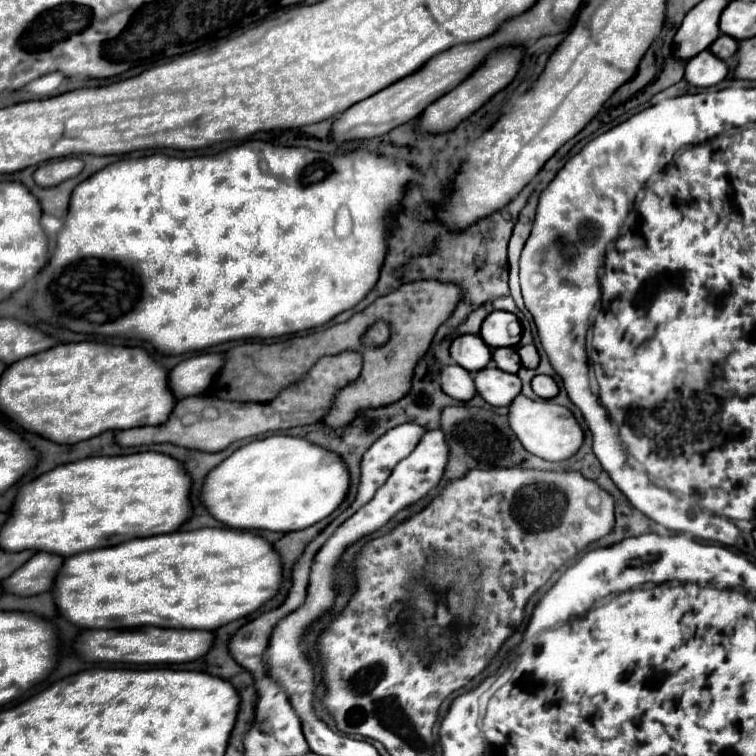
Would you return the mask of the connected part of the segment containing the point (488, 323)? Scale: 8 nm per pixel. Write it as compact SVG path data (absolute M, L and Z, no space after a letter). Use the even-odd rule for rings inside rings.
M492 311L482 323L480 337L490 349L500 349L500 347L516 347L520 343L520 333L522 327L514 313Z

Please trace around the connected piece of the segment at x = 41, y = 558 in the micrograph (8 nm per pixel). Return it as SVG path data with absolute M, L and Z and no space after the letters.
M36 553L26 565L22 565L16 573L2 581L2 587L8 593L16 595L38 595L50 589L50 581L54 581L54 573L58 573L58 565L62 565L64 557L54 553Z

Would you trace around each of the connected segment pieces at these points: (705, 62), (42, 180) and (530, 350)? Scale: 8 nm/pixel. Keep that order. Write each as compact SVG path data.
M708 49L692 57L686 65L686 75L684 79L696 87L710 87L726 79L728 75L728 65L726 61L714 57Z
M78 157L52 161L52 163L42 165L34 171L34 181L40 187L52 187L52 185L58 185L70 177L76 177L82 171L82 167L84 167L84 163Z
M526 345L526 347L520 347L518 349L518 355L522 359L522 365L528 367L528 369L536 369L538 363L540 363L540 355L536 351L534 345Z

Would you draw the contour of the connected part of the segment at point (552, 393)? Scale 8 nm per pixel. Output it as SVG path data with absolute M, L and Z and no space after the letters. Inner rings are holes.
M536 375L532 379L532 389L542 399L552 399L558 395L558 383L550 375Z

